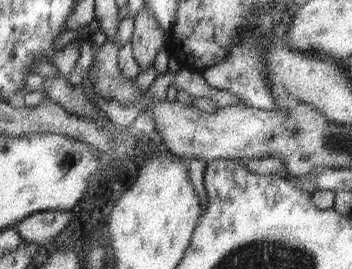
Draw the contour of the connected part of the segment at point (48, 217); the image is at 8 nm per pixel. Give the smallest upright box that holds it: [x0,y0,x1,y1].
[17,211,75,246]

